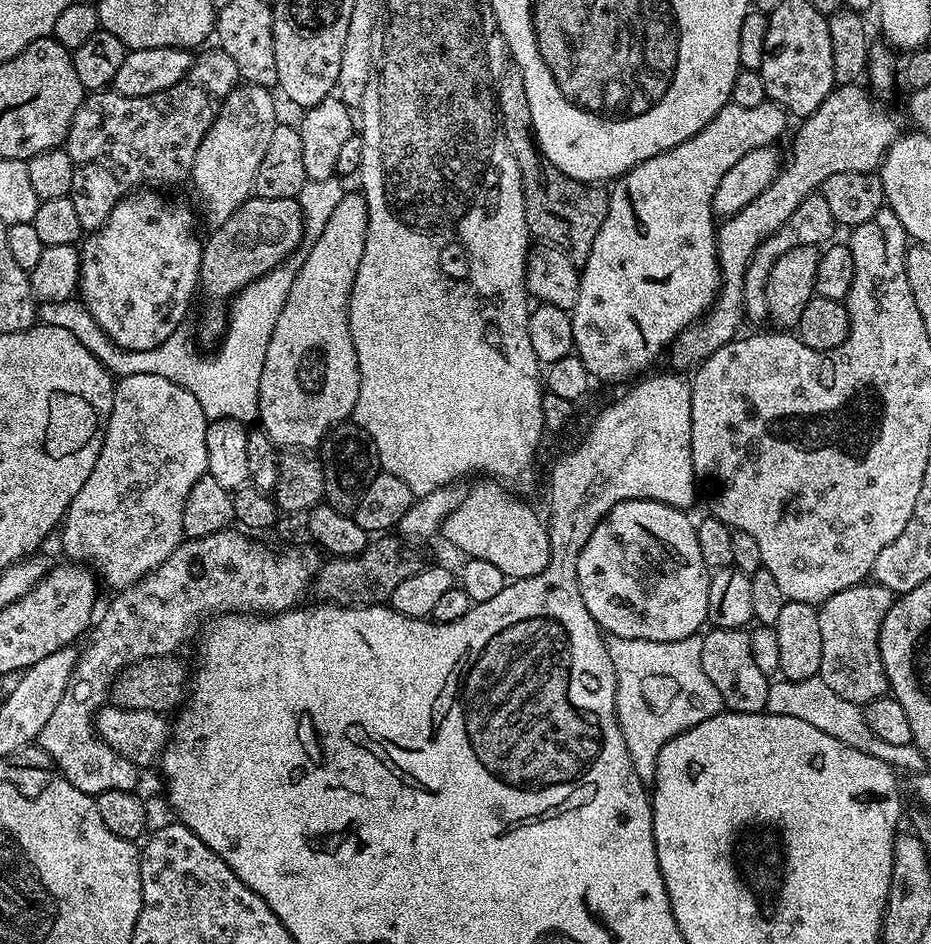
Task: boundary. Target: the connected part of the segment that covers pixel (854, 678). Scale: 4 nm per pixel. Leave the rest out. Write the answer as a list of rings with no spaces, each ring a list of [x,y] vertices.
[[[875,582],[852,584],[834,594],[818,608],[818,627],[822,633],[820,675],[842,698],[866,705],[889,691],[888,679],[880,661],[880,624],[886,618],[894,593]]]

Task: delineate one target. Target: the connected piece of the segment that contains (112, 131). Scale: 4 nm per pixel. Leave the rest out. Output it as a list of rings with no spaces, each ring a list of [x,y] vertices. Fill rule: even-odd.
[[[212,47],[204,50],[209,52],[201,51],[201,56],[193,59],[186,78],[170,86],[170,90],[145,96],[123,96],[111,90],[88,92],[85,95],[70,122],[66,141],[70,162],[74,162],[74,182],[70,195],[78,222],[85,233],[91,234],[102,227],[106,218],[110,218],[116,203],[133,190],[145,186],[152,190],[164,190],[167,184],[180,184],[183,180],[185,183],[191,177],[202,138],[206,138],[225,98],[241,83],[240,67],[234,58],[230,58],[223,48]]]

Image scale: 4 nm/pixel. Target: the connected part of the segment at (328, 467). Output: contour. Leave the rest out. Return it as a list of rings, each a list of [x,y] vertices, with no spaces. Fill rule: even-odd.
[[[354,422],[338,424],[324,437],[318,449],[318,459],[324,468],[324,500],[334,510],[355,513],[358,502],[362,502],[362,494],[366,494],[366,486],[370,486],[382,470],[370,434]]]

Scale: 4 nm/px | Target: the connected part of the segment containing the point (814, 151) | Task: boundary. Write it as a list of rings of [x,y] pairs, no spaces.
[[[859,83],[855,84],[841,84],[833,87],[832,93],[824,99],[822,106],[818,106],[818,110],[814,110],[809,116],[803,117],[799,121],[800,129],[796,132],[796,137],[792,140],[792,153],[787,153],[786,159],[783,161],[780,173],[774,178],[774,182],[767,188],[762,194],[758,194],[758,198],[754,198],[754,202],[750,202],[750,206],[746,206],[742,210],[738,210],[738,214],[734,214],[731,218],[725,219],[723,223],[716,229],[716,256],[720,260],[720,290],[716,294],[716,303],[704,313],[702,319],[689,326],[686,330],[682,330],[676,335],[675,340],[670,345],[670,356],[672,352],[672,364],[671,367],[676,370],[684,370],[680,368],[688,368],[687,370],[695,369],[699,366],[706,358],[710,358],[710,354],[714,354],[714,350],[718,350],[722,346],[726,346],[732,340],[737,339],[738,333],[741,331],[740,323],[745,323],[746,317],[744,315],[743,303],[744,303],[744,275],[746,274],[746,266],[750,262],[750,258],[754,254],[754,250],[759,246],[760,243],[767,238],[772,236],[780,227],[784,225],[790,218],[790,214],[794,214],[794,210],[798,210],[798,206],[808,196],[813,195],[819,189],[821,184],[826,182],[826,178],[830,178],[830,174],[842,174],[842,170],[858,170],[859,172],[876,172],[879,169],[880,164],[884,161],[884,156],[888,152],[888,147],[893,144],[898,135],[898,129],[896,124],[892,121],[892,116],[888,112],[883,112],[880,109],[881,101],[877,99],[875,95],[867,87],[861,86]]]

